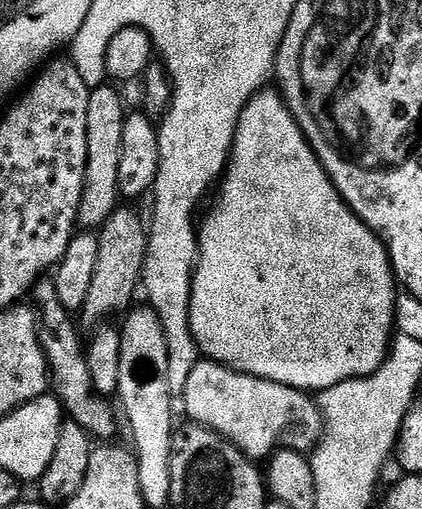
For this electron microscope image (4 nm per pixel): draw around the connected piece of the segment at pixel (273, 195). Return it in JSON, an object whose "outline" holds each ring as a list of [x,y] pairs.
{"outline":[[[261,91],[253,95],[242,111],[240,121],[236,124],[236,137],[232,140],[228,167],[215,194],[216,202],[199,222],[198,256],[192,275],[188,322],[196,340],[196,348],[205,358],[227,365],[229,369],[237,369],[240,373],[248,373],[251,377],[264,377],[268,381],[305,391],[323,391],[355,377],[368,377],[384,362],[394,336],[398,282],[392,271],[388,250],[376,236],[376,232],[366,227],[366,223],[362,223],[360,216],[342,199],[342,195],[336,190],[336,184],[316,158],[312,144],[298,127],[294,115],[286,107],[279,92],[268,92]]]}

